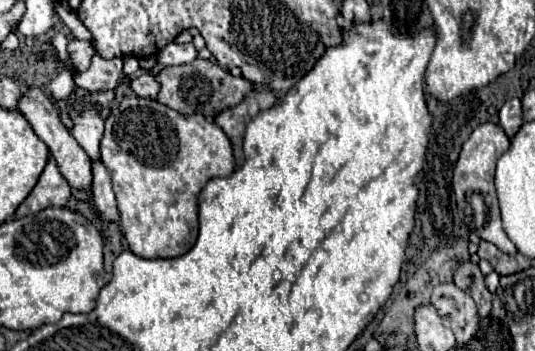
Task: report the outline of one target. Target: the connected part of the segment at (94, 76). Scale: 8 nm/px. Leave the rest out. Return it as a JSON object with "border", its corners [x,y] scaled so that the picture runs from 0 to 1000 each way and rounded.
{"border":[[[183,148],[172,160],[172,182],[161,205],[142,205],[138,211],[138,234],[161,256],[172,262],[202,262],[202,256],[217,256],[228,228],[228,194],[232,177],[239,165],[191,165]]]}

